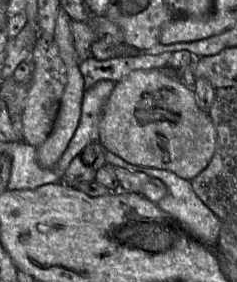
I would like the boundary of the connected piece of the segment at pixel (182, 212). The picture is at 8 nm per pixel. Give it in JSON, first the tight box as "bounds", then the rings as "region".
{"bounds":[106,153,221,251],"region":[[[109,153],[106,155],[106,162],[111,166],[123,166],[132,170],[132,173],[143,173],[151,178],[160,180],[166,186],[168,193],[157,203],[159,208],[177,219],[192,237],[206,247],[213,248],[215,251],[215,246],[218,243],[221,220],[197,197],[191,187],[190,181],[182,179],[167,170],[132,165],[122,158],[117,158]]]}

